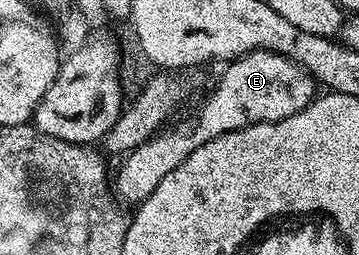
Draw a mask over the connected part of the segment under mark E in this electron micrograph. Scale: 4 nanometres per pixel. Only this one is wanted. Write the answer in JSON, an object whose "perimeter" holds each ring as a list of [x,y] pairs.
{"perimeter":[[[250,52],[231,60],[223,69],[225,71],[221,73],[216,88],[205,97],[196,115],[196,123],[165,126],[119,160],[120,168],[114,171],[114,195],[121,204],[143,203],[154,189],[158,189],[158,181],[162,181],[166,173],[178,169],[178,165],[182,165],[194,149],[206,145],[206,141],[250,125],[294,117],[294,113],[306,109],[318,91],[317,81],[307,71],[276,52]]]}

